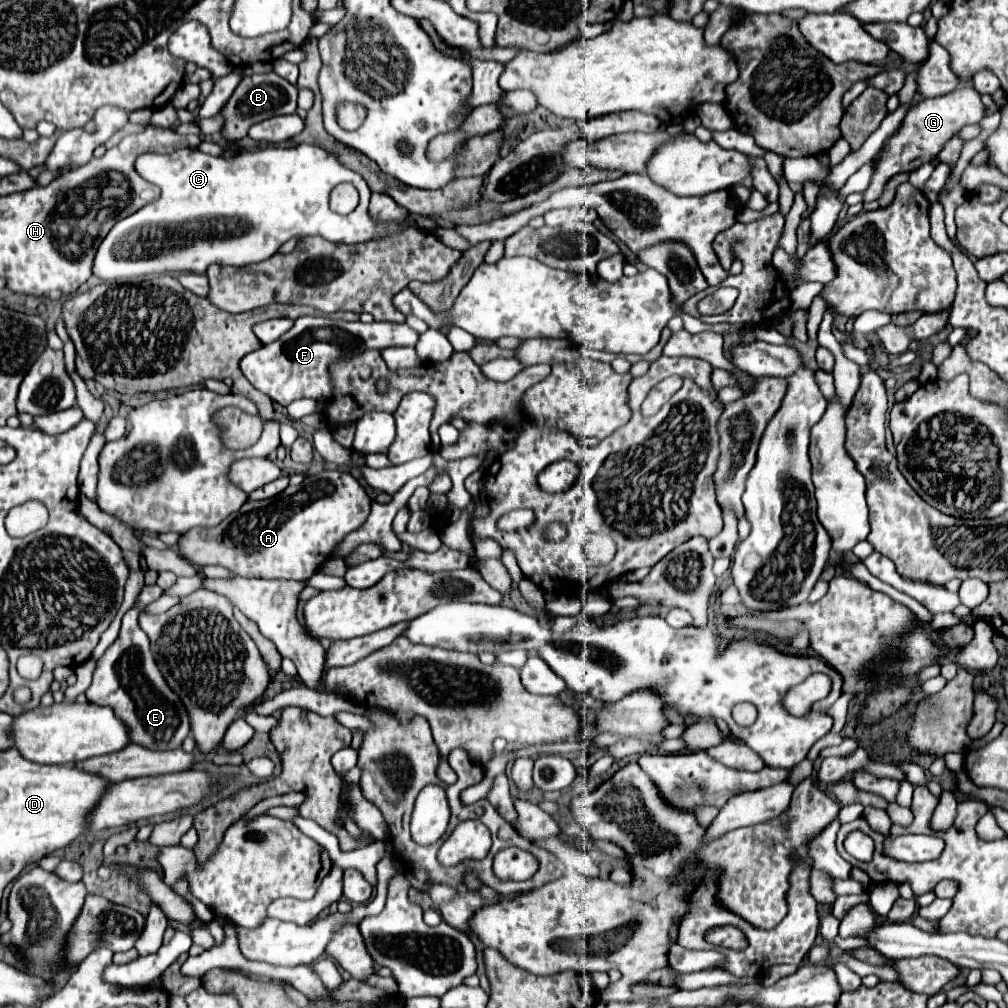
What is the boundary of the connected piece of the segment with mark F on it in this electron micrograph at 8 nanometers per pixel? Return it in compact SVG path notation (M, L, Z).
M301 316L295 320L293 328L285 332L277 342L261 346L259 350L247 354L241 360L243 376L261 392L265 392L271 400L279 402L281 406L289 406L293 400L299 398L315 398L323 400L329 398L329 372L327 366L339 354L355 354L365 348L387 348L387 346L417 346L419 332L409 328L405 322L345 322L333 318L319 318L319 316Z

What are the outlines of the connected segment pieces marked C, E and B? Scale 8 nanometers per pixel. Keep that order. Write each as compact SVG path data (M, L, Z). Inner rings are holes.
M299 144L291 148L269 146L263 150L241 152L233 158L215 158L203 154L199 148L179 148L171 154L143 154L137 158L135 170L147 182L157 184L161 188L161 196L113 226L101 242L93 262L93 274L101 280L133 278L157 272L205 274L211 264L247 266L271 258L293 236L319 234L331 242L357 244L389 234L389 224L373 222L367 212L369 188L365 180L357 172L345 168L333 154L313 144ZM341 182L351 182L361 196L359 206L347 216L329 208L329 194Z
M145 584L137 604L123 616L119 638L105 650L105 654L97 660L97 668L93 674L93 682L87 688L87 700L101 706L111 706L115 714L131 728L133 742L141 744L145 748L157 748L157 750L173 750L183 744L183 740L189 736L191 722L189 712L185 710L185 704L173 690L169 690L169 684L165 682L163 674L157 670L149 638L139 628L137 616L139 612L157 600L163 594L163 590L157 584Z
M267 72L267 74L251 74L245 76L237 90L233 92L231 100L225 104L225 108L221 110L221 114L225 116L225 126L223 126L223 134L231 140L241 140L249 128L261 120L273 118L273 116L281 116L281 114L293 114L297 110L297 88L287 82L285 78L277 76L275 72Z

